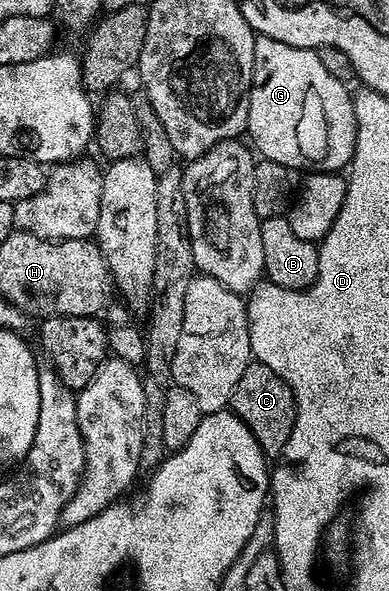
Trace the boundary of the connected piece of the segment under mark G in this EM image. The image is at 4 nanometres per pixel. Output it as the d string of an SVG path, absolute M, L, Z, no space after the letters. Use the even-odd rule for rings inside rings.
M257 36L254 43L254 71L252 72L252 86L248 92L250 107L248 108L247 136L252 136L251 144L255 152L261 158L274 160L277 163L285 164L286 167L295 171L315 171L317 173L334 173L344 171L352 164L352 156L356 150L356 120L354 119L354 107L352 106L353 94L324 66L321 54L315 49L303 49L302 47L290 47L286 43L278 43L278 39Z

